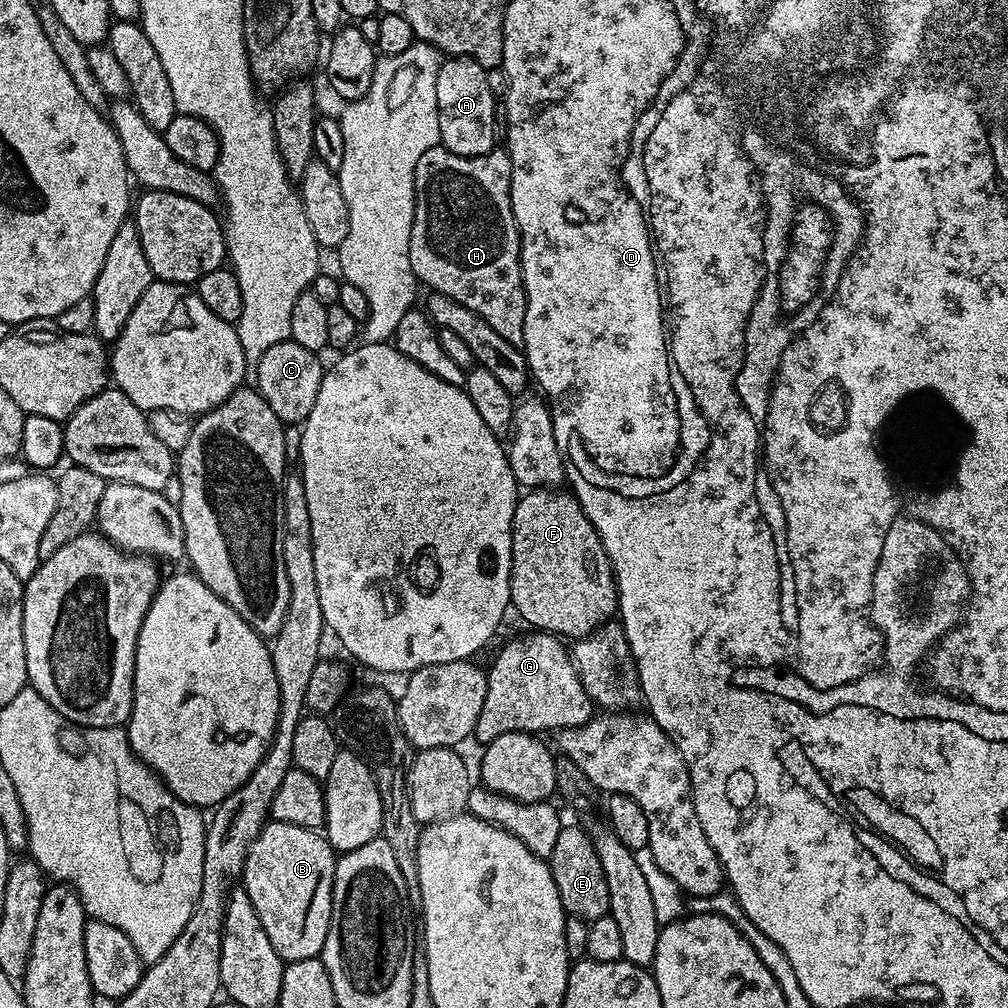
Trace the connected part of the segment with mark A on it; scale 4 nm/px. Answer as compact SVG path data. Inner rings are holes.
M452 56L447 57L440 65L438 72L438 108L439 108L439 132L440 132L440 141L443 147L446 147L454 154L458 154L460 157L478 157L484 156L488 152L495 149L496 144L496 108L498 112L498 100L496 104L496 98L488 78L490 76L489 71L482 67L481 64L476 60L472 59L469 56Z

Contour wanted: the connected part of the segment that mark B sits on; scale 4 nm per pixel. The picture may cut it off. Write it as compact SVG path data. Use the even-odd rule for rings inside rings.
M269 819L258 838L254 838L246 854L242 887L246 890L254 910L258 910L258 922L262 922L262 930L266 930L270 946L278 950L281 960L305 960L317 958L323 953L332 917L332 883L337 859L337 853L327 839L311 828Z

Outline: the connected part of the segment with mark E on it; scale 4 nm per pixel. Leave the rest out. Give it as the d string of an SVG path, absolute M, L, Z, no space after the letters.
M561 827L554 854L546 859L552 869L554 886L558 886L558 898L562 898L562 906L568 916L591 922L609 915L610 890L606 887L606 873L602 871L602 861L598 859L598 850L594 850L594 842L583 827Z

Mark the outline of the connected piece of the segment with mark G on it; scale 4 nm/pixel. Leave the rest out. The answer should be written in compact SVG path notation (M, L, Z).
M536 630L531 634L533 636L525 640L510 641L497 654L492 668L487 669L486 702L482 702L482 714L478 714L474 733L474 740L480 746L511 732L545 734L577 728L594 715L592 700L578 678L578 670L572 665L569 645L550 632Z

